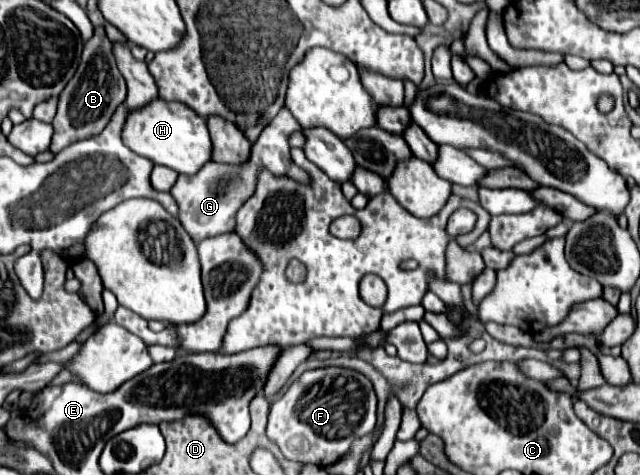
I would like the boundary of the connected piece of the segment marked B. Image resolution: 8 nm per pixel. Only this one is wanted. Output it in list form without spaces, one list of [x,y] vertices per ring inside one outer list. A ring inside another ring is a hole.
[[[95,26],[93,36],[85,42],[75,76],[69,80],[67,88],[59,94],[57,116],[53,120],[55,134],[53,134],[53,142],[49,150],[61,152],[63,148],[71,146],[77,140],[97,136],[111,120],[115,108],[125,102],[125,96],[127,96],[127,86],[125,86],[123,74],[119,72],[115,64],[113,42],[107,38],[105,26]]]

